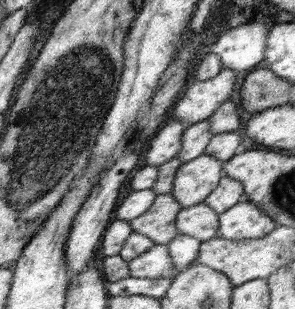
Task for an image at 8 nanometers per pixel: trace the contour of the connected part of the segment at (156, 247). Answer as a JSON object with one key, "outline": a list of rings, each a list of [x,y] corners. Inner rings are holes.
{"outline":[[[154,244],[151,250],[129,260],[128,267],[134,278],[159,279],[176,275],[176,266],[169,249],[162,244]]]}

